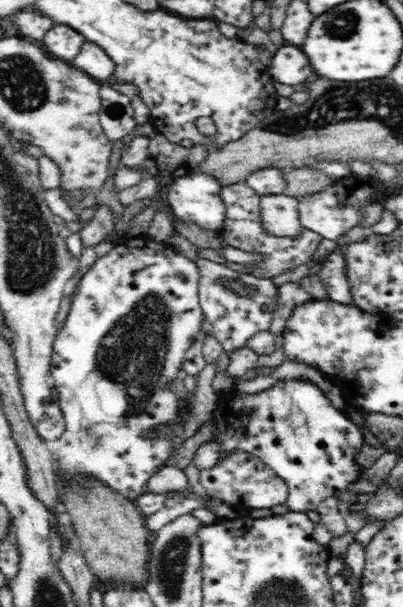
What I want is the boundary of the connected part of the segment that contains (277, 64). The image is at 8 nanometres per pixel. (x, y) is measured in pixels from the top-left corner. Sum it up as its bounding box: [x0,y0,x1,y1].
[268,45,312,86]

